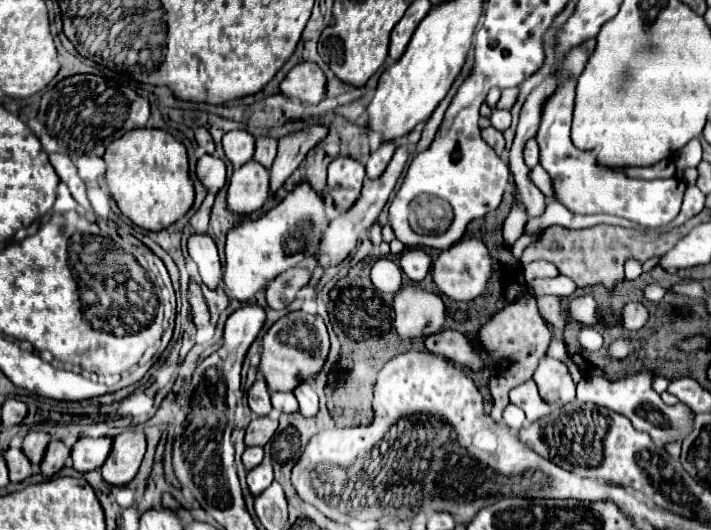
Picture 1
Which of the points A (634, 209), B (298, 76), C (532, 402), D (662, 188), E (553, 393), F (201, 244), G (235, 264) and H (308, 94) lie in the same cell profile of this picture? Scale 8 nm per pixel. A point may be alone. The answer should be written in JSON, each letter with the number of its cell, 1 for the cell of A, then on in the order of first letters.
{"A":1,"B":2,"C":3,"D":1,"E":4,"F":5,"G":6,"H":2}

